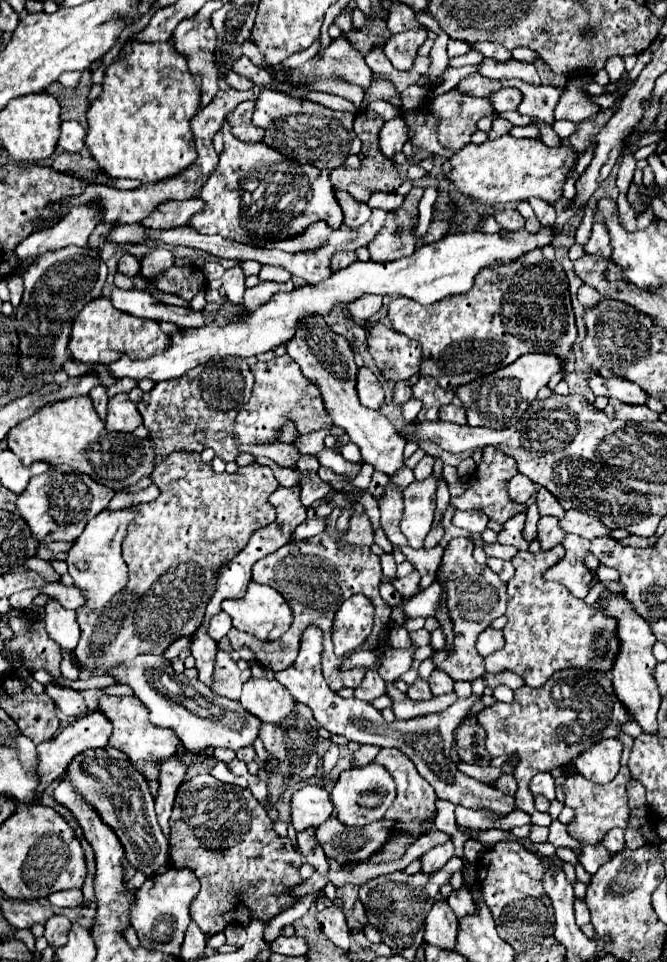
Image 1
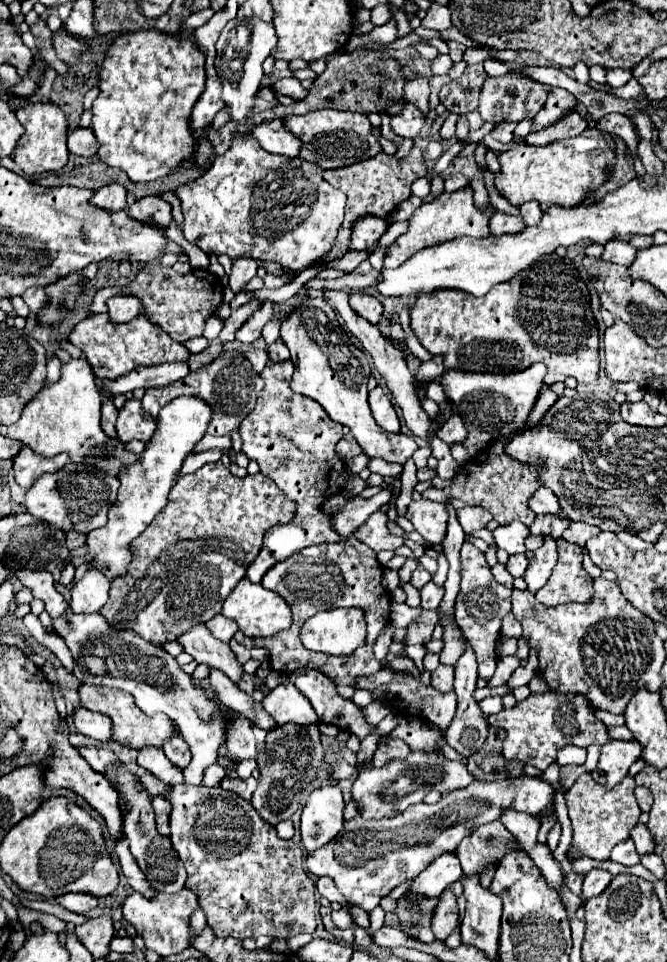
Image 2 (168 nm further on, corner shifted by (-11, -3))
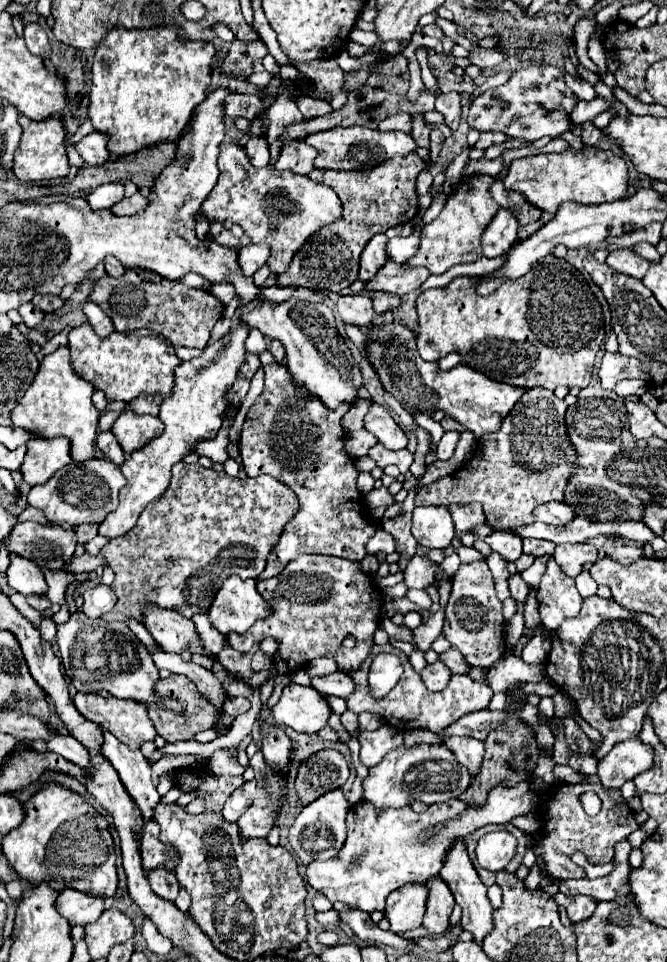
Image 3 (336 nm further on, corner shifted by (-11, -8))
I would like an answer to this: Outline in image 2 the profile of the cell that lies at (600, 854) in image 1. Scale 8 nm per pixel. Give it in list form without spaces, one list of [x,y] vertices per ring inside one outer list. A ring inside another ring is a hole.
[[[591,869],[587,875],[585,875],[585,881],[583,881],[583,897],[589,899],[589,897],[595,897],[599,895],[611,881],[611,873],[605,871],[605,869]]]

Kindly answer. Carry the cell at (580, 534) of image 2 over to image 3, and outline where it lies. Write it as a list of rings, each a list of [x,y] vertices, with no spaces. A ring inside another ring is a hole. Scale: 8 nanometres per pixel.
[[[559,544],[553,552],[553,558],[567,576],[575,578],[581,574],[585,562],[597,560],[597,548],[591,544]]]

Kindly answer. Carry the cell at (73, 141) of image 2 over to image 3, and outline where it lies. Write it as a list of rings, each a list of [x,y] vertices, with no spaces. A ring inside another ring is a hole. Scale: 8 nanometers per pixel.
[[[91,132],[91,134],[83,136],[75,148],[87,166],[99,166],[109,160],[107,136],[103,132]]]

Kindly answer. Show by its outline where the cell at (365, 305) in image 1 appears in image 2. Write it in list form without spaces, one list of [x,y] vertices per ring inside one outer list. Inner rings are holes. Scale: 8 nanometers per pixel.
[[[353,293],[349,297],[349,303],[353,307],[355,313],[359,313],[361,317],[365,317],[369,323],[377,325],[383,313],[383,305],[373,297],[373,295],[365,295],[365,293]]]

